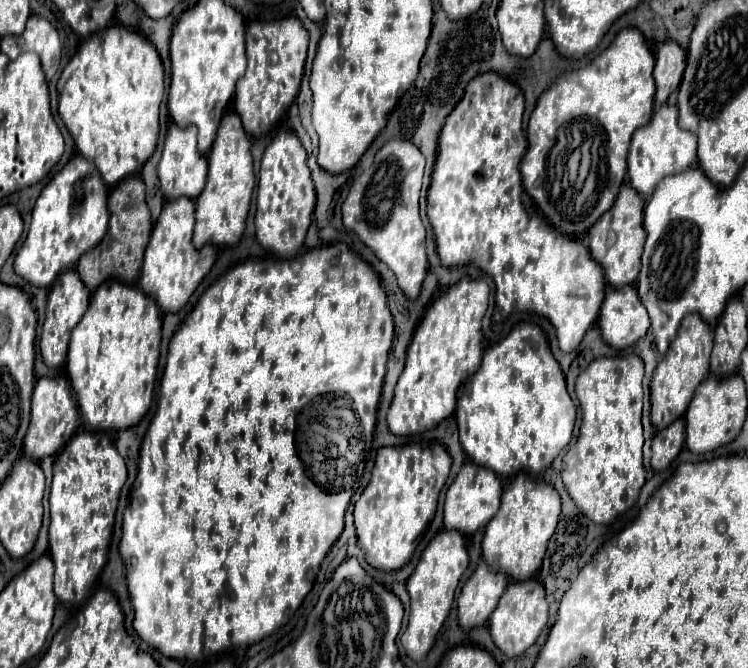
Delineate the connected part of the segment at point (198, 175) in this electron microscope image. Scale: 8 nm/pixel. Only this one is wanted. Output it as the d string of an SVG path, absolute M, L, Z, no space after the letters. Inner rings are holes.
M176 124L168 126L162 158L158 164L158 178L160 178L160 188L166 200L174 200L180 196L196 198L202 192L202 186L206 182L206 158L196 148L196 128L194 126L186 126L186 128L180 128Z

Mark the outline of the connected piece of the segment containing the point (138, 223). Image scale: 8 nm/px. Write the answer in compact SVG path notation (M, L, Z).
M132 174L124 178L120 184L116 184L110 190L108 210L110 210L110 226L108 226L106 238L102 238L102 242L94 250L90 250L90 254L84 254L78 260L76 272L80 274L88 290L96 290L108 278L116 278L116 280L132 284L140 274L144 248L148 244L150 230L152 230L150 210L146 206L146 186L140 174Z

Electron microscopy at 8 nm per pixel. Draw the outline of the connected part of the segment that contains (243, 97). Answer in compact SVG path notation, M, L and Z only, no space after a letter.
M288 16L272 24L252 22L248 26L246 30L248 68L246 74L236 82L234 108L240 114L244 130L250 136L258 138L266 134L268 128L294 102L304 72L306 50L308 50L308 30L296 16Z

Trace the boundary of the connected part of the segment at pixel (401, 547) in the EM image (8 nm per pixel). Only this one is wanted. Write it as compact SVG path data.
M440 442L432 446L384 446L376 454L372 478L354 504L358 544L378 570L402 568L416 550L416 538L434 516L438 494L450 474L452 458Z

